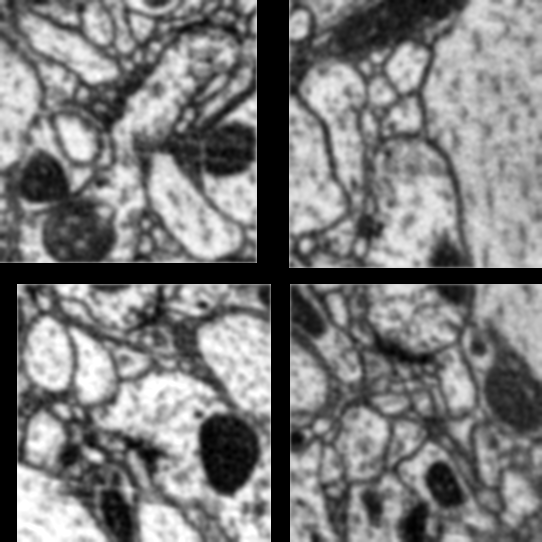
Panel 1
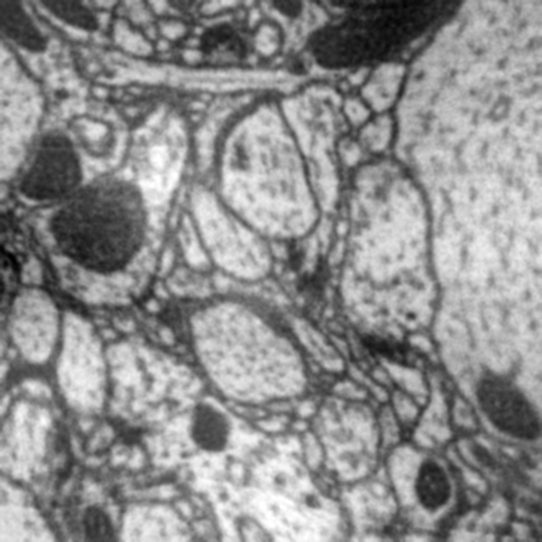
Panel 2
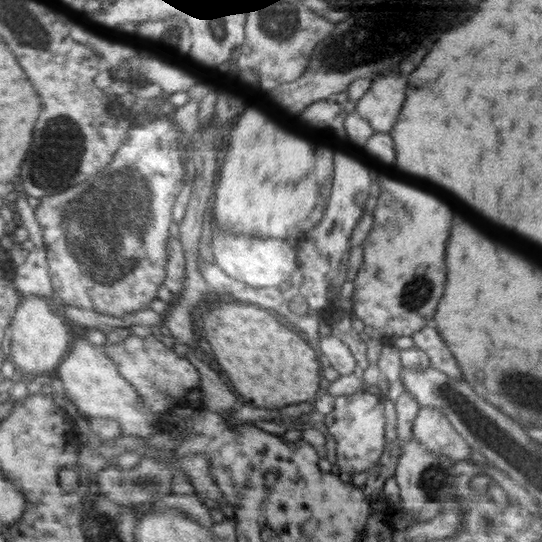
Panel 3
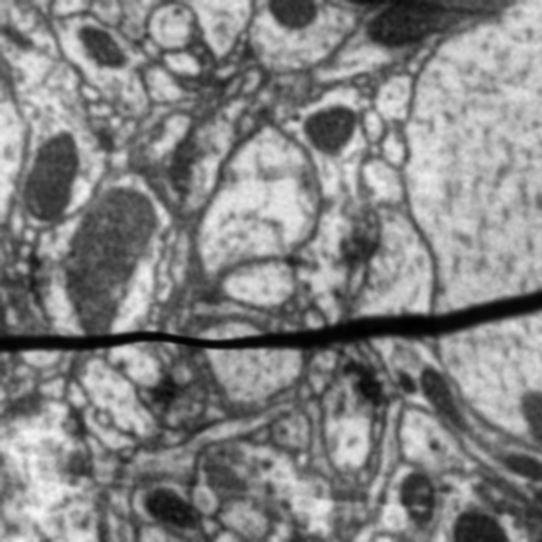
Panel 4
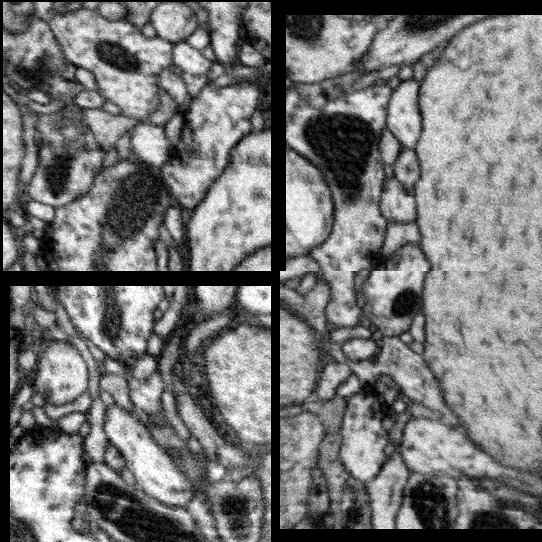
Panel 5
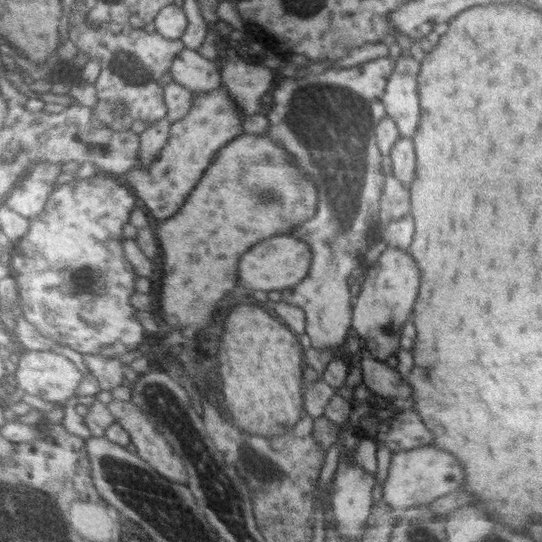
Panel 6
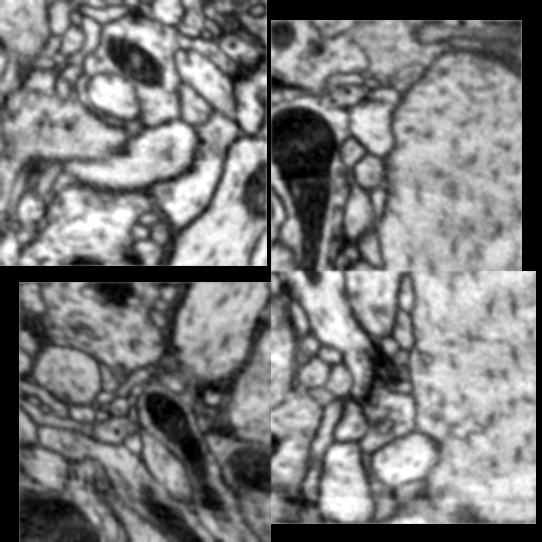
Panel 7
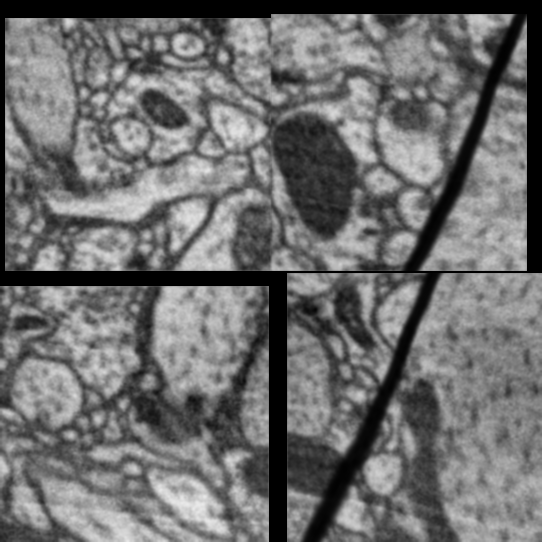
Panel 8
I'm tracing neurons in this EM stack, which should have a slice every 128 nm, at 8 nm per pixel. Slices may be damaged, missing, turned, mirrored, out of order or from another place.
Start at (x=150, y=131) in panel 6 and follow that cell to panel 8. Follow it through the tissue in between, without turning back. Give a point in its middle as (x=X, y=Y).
(x=152, y=188)

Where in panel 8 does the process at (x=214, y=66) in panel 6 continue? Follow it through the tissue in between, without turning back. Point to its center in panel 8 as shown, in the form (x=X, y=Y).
(x=240, y=132)

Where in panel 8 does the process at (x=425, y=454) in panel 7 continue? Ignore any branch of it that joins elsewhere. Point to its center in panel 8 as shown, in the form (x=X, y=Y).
(x=382, y=474)

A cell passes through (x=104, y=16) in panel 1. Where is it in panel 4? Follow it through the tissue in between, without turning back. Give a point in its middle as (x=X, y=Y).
(x=162, y=86)

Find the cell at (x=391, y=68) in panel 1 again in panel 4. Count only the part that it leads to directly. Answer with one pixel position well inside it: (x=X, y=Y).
(x=393, y=99)

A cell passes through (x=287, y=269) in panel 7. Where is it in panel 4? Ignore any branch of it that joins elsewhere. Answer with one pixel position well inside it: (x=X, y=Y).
(x=259, y=284)

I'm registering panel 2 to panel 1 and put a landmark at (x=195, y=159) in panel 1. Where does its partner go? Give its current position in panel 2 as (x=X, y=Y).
(x=218, y=155)

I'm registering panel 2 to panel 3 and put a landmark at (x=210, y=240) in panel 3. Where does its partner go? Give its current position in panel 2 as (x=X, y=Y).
(x=208, y=232)

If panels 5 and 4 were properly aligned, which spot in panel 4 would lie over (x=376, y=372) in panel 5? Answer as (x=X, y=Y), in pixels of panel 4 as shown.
(x=364, y=357)

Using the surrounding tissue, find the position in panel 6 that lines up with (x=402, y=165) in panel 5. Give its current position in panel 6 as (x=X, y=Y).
(x=397, y=144)

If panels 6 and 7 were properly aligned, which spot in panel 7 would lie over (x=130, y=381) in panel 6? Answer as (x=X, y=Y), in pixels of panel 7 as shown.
(x=142, y=389)

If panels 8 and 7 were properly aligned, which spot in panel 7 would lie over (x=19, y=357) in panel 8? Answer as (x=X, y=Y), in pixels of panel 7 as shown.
(x=39, y=346)

